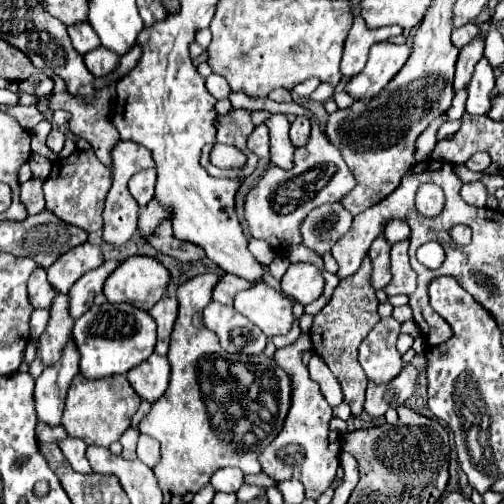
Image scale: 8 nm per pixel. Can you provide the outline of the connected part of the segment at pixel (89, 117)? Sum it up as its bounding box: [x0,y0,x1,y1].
[48,85,120,169]

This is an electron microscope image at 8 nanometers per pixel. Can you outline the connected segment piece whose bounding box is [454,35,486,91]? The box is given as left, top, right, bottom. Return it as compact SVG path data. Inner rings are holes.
M478 35L474 41L470 41L466 47L460 49L458 61L456 61L456 77L454 77L454 89L464 89L470 83L474 65L484 57L484 37Z

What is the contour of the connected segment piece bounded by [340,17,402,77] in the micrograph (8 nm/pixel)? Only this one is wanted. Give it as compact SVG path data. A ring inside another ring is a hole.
M362 17L354 19L354 25L346 37L344 43L344 55L342 55L342 63L340 63L340 71L344 77L354 77L358 75L368 59L368 49L374 43L380 41L388 41L394 35L400 35L402 27L398 25L390 25L390 27L378 27L378 29L368 29Z

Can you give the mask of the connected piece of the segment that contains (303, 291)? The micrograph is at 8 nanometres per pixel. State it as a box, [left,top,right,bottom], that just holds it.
[282,263,324,305]

